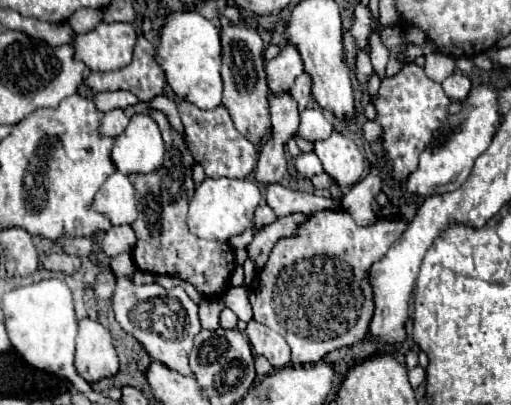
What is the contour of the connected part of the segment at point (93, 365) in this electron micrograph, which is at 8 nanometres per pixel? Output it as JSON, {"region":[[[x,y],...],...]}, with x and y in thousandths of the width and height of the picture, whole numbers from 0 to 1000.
{"region":[[[162,785],[155,795],[147,914],[170,943],[217,933],[233,914],[233,879],[221,830],[194,790]]]}

